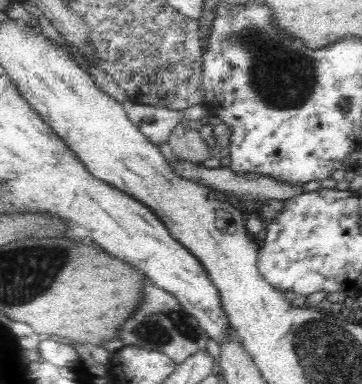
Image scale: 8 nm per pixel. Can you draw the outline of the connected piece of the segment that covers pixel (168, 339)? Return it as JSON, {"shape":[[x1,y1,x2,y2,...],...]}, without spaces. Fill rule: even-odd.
{"shape":[[142,275,142,299,136,308,128,314,128,318,118,326,120,330,116,332,116,338,123,342,123,346,139,346,148,350,157,350,172,358,176,364,182,364,186,358,192,356,198,350,207,350,208,334,199,326,199,322,188,314,180,306,179,300,162,288,158,288,147,275]]}

